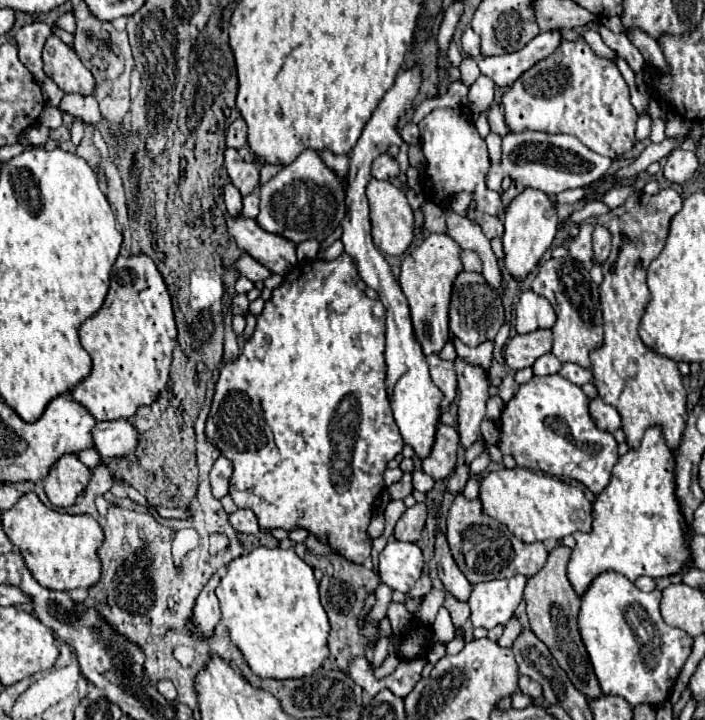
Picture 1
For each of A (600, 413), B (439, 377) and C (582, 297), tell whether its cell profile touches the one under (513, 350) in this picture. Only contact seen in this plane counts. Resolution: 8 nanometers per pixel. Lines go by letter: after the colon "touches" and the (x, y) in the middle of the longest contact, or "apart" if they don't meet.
A: apart
B: apart
C: touches (552, 340)

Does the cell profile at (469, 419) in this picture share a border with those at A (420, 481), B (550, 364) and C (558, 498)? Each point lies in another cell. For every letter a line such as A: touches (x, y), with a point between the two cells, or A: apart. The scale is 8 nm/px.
A: apart
B: apart
C: apart

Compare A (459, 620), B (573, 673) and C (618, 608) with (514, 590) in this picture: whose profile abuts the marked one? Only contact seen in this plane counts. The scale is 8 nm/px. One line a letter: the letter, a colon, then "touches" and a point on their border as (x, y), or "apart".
A: touches (469, 609)
B: touches (524, 587)
C: apart

